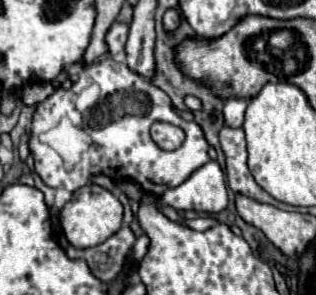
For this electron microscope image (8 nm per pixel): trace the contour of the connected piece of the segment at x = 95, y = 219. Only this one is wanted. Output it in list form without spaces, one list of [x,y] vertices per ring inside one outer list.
[[[88,184],[72,194],[72,200],[60,212],[60,226],[74,248],[90,248],[106,242],[122,226],[122,204],[106,188]]]

